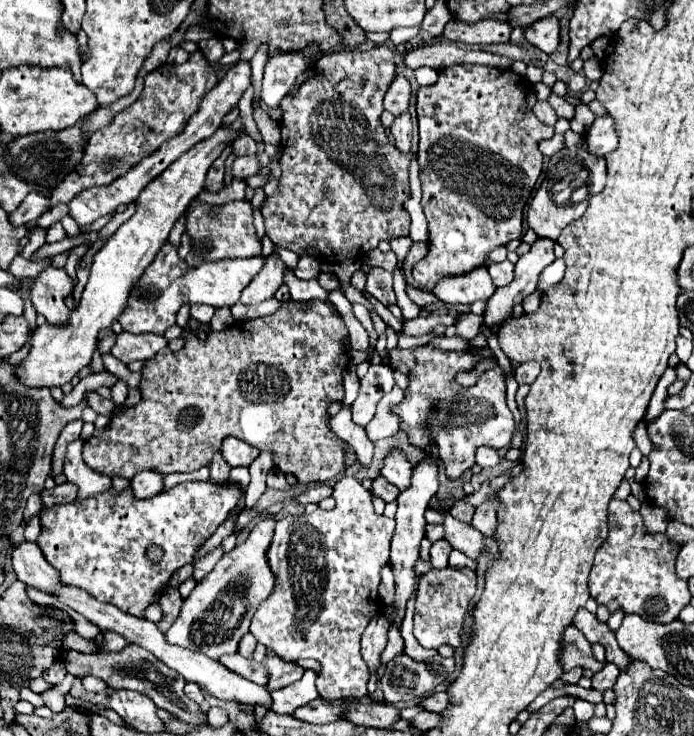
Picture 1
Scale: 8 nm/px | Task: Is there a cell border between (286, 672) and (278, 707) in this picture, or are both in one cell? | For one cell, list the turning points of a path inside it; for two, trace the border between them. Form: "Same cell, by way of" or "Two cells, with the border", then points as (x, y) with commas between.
Two cells, with the border (270, 692), (278, 691), (283, 687), (287, 687), (287, 685), (292, 685), (295, 681), (299, 681), (304, 675), (305, 669)

